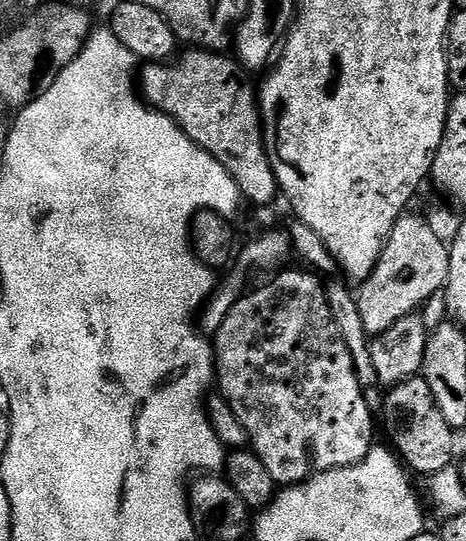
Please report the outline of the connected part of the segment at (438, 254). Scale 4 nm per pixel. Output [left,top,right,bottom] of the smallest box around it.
[356,213,449,337]

